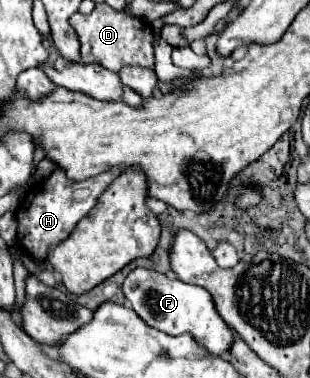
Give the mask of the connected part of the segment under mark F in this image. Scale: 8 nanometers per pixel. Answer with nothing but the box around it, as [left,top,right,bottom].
[123,267,233,355]

